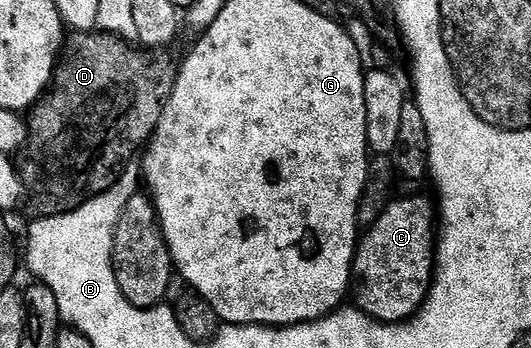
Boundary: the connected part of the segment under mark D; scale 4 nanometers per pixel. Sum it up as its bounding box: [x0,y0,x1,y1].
[26,30,178,217]

